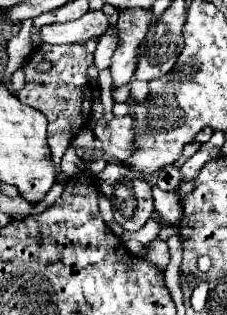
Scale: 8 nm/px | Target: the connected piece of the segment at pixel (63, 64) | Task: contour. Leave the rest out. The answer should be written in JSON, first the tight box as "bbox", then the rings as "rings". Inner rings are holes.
{"bbox":[19,44,93,166],"rings":[[[65,44],[65,46],[49,46],[35,48],[29,60],[23,64],[25,72],[25,88],[19,92],[19,100],[37,108],[49,120],[49,148],[53,164],[59,166],[65,148],[69,148],[71,140],[85,128],[89,122],[89,94],[91,84],[87,78],[87,68],[93,64],[93,54],[87,54],[81,44]],[[41,62],[49,62],[51,68],[47,72],[39,72],[37,66]]]}

